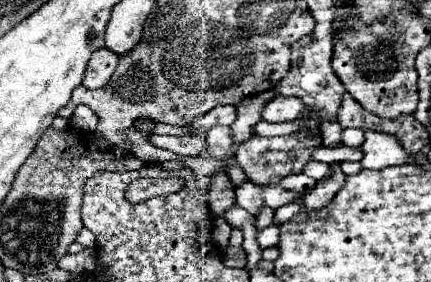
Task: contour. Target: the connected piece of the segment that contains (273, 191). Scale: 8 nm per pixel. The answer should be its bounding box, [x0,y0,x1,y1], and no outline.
[261,185,300,210]

